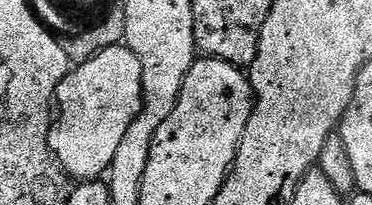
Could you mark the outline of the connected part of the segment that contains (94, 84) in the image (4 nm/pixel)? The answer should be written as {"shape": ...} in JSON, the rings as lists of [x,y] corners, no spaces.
{"shape":[[[119,44],[75,65],[60,85],[56,117],[50,128],[50,150],[54,161],[74,180],[98,180],[109,171],[112,156],[128,124],[142,107],[140,60],[129,46]]]}

